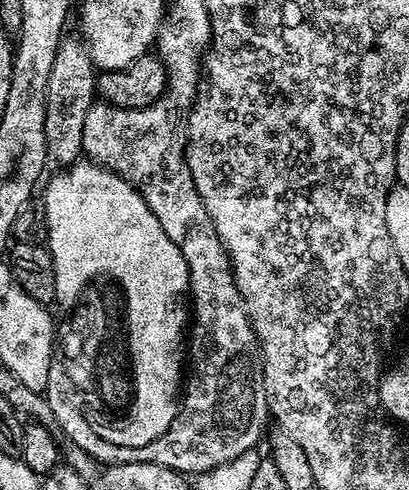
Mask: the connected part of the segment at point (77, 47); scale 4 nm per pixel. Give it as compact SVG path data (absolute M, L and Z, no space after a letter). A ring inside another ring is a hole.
M65 36L54 56L54 68L50 68L50 80L46 88L46 140L48 156L53 163L71 164L81 157L83 148L83 124L87 110L97 97L97 69L92 65L88 47L79 37Z

